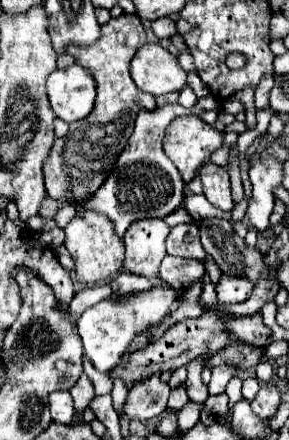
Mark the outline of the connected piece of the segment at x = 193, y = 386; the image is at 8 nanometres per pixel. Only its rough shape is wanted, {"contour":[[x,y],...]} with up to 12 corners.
{"contour":[[202,355],[188,363],[188,397],[206,403],[208,385],[200,383]]}

